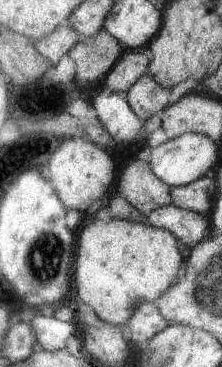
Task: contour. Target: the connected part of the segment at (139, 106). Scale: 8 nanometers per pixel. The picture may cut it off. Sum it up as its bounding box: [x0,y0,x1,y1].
[124,74,170,122]

